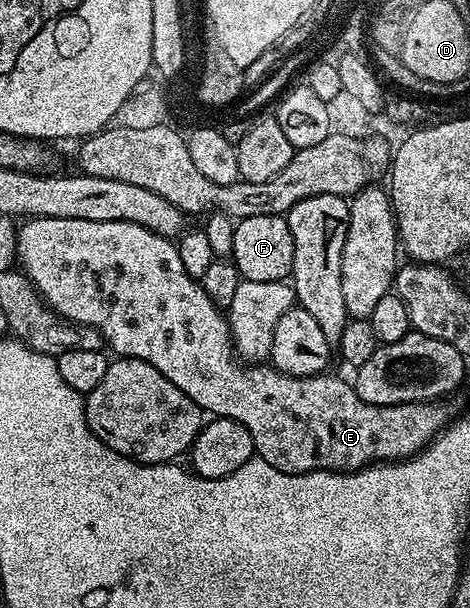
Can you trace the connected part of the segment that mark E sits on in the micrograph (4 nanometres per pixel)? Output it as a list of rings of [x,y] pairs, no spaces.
[[[29,218],[16,232],[16,262],[25,277],[32,281],[32,286],[44,299],[44,303],[54,313],[59,314],[68,322],[94,327],[100,333],[103,345],[113,355],[122,358],[137,358],[143,362],[154,364],[154,368],[158,368],[158,372],[162,372],[162,376],[166,376],[166,380],[170,380],[170,384],[182,388],[182,392],[186,396],[190,396],[190,400],[194,400],[194,404],[198,404],[201,410],[209,415],[238,420],[238,424],[242,424],[246,428],[246,432],[250,432],[250,440],[254,440],[255,457],[266,460],[266,464],[274,464],[274,468],[278,468],[278,472],[305,474],[311,470],[362,470],[373,463],[401,462],[404,458],[413,458],[415,454],[431,446],[437,434],[449,425],[448,410],[446,407],[440,406],[444,404],[439,401],[375,406],[374,404],[366,404],[366,400],[362,400],[362,396],[356,394],[356,387],[351,381],[343,382],[342,379],[335,378],[332,372],[315,374],[309,378],[295,378],[289,374],[281,374],[271,364],[245,365],[230,341],[225,311],[216,306],[214,300],[206,294],[197,279],[186,273],[179,245],[171,238],[163,238],[160,234],[150,232],[150,228],[142,228],[142,224],[70,220],[69,218]]]

